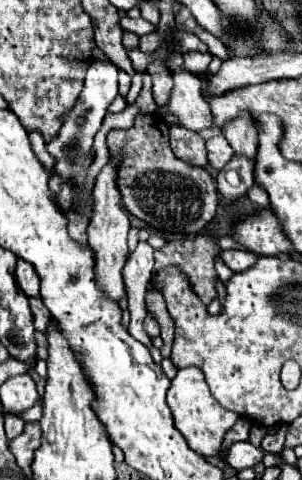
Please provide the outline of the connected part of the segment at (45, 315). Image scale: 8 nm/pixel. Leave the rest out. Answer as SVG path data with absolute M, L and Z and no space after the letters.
M40 297L30 299L30 309L32 309L32 315L34 315L34 327L44 333L46 327L48 327L48 321L50 321L50 311L42 305Z

